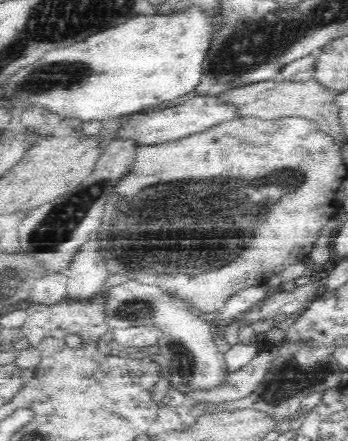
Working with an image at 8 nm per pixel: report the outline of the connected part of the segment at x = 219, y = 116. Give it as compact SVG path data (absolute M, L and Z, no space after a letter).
M196 96L196 98L192 98L192 100L188 100L180 106L172 106L172 108L166 108L166 110L132 116L130 120L127 120L118 128L117 136L134 138L140 145L163 144L171 140L184 138L184 136L192 136L196 132L208 130L212 126L218 126L238 117L240 117L239 108L233 102L218 100L216 96Z

